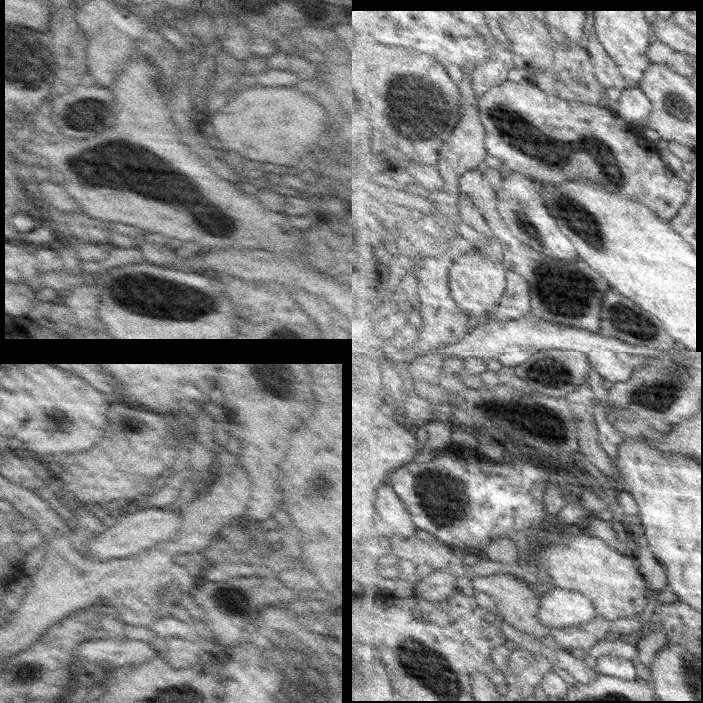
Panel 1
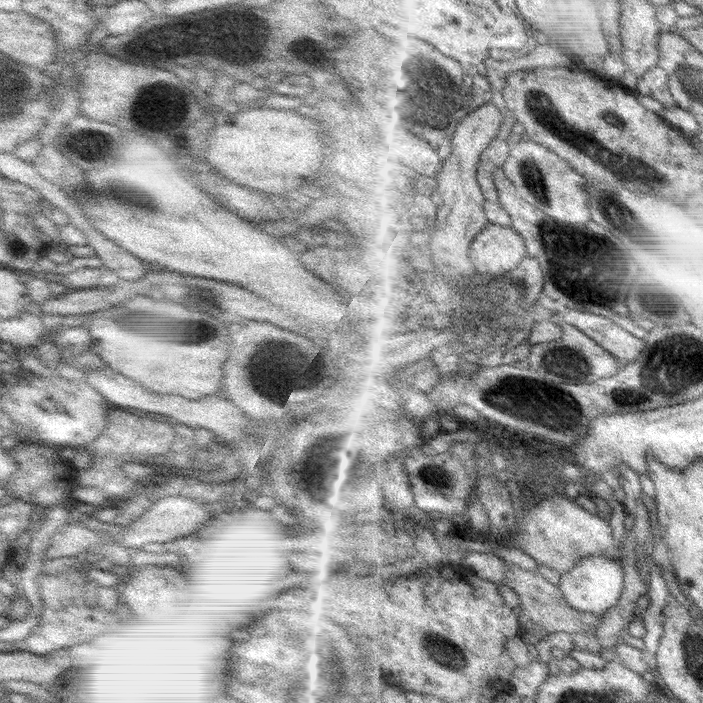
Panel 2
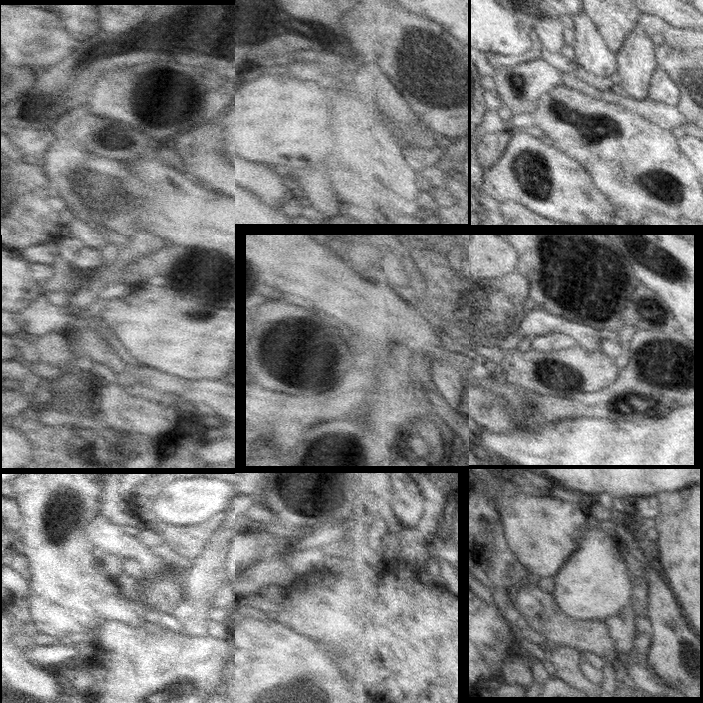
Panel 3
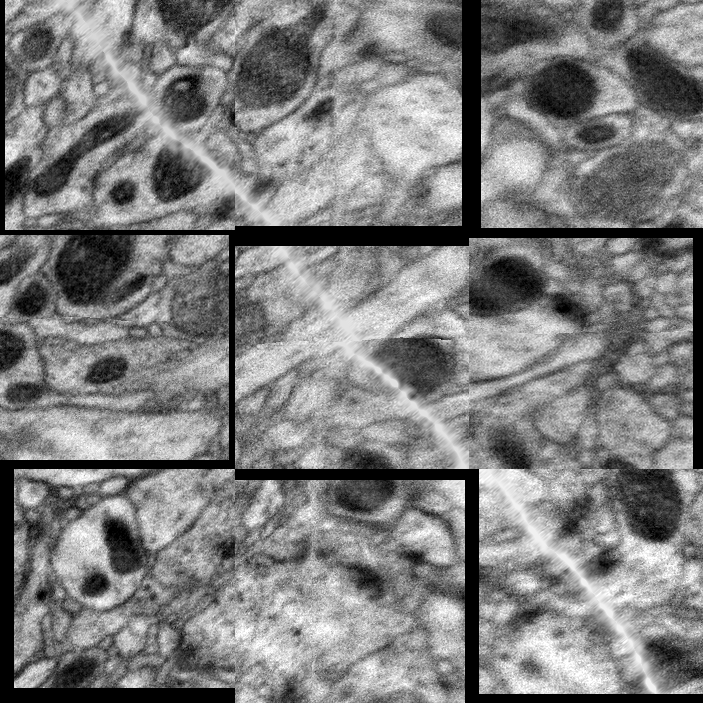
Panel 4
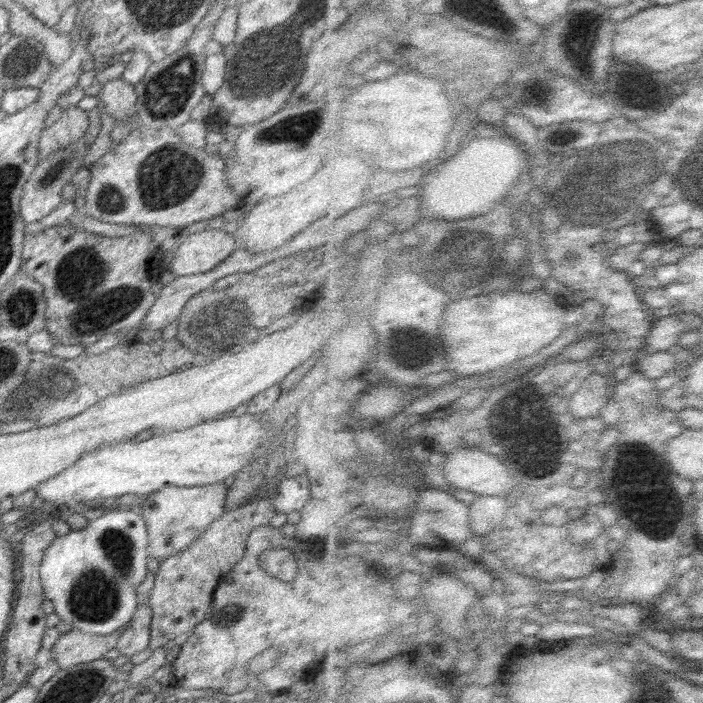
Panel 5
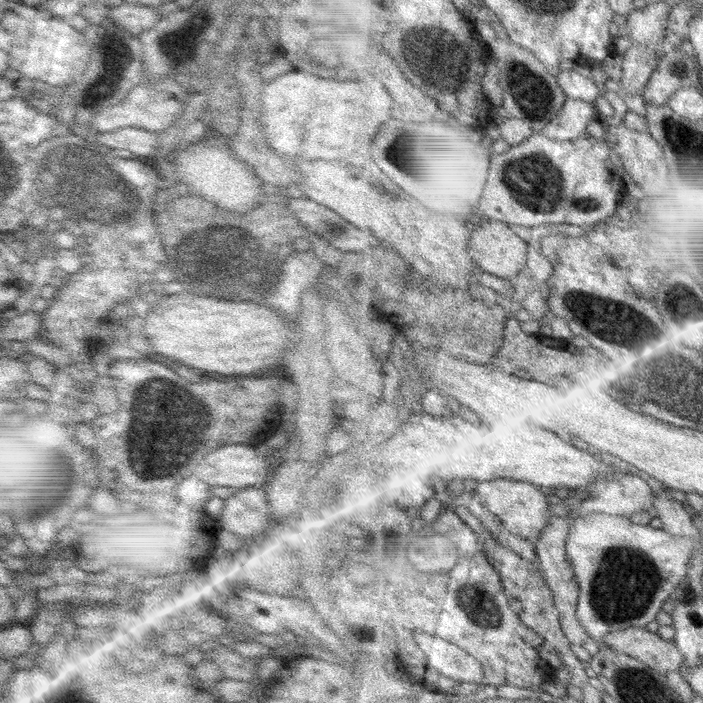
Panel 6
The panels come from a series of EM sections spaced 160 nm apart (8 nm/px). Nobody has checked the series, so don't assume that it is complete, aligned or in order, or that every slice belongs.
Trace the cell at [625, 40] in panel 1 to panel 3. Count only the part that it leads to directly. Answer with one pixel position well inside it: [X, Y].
[637, 66]

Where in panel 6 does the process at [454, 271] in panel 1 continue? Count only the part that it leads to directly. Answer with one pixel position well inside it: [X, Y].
[497, 250]

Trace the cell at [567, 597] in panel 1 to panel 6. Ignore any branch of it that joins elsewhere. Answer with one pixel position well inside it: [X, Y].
[626, 572]

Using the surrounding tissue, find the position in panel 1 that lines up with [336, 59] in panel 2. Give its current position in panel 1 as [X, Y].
[346, 31]

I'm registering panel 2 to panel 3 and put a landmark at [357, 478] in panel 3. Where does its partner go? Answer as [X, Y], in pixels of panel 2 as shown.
[372, 460]

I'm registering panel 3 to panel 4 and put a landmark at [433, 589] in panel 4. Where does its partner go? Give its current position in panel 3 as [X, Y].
[240, 586]

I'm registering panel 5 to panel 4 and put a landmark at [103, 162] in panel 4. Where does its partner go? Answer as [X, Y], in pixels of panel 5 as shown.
[93, 172]

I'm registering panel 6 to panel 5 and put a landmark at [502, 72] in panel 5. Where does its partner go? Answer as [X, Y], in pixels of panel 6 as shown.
[193, 76]

